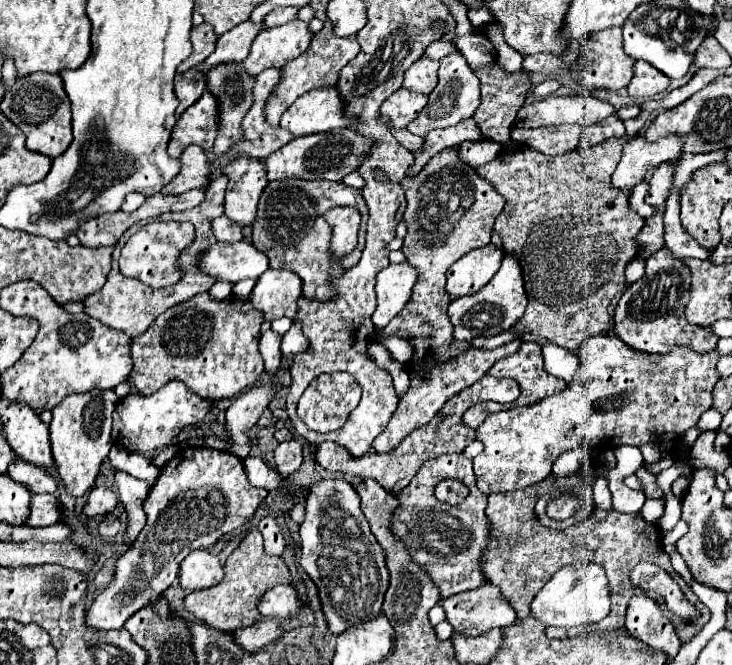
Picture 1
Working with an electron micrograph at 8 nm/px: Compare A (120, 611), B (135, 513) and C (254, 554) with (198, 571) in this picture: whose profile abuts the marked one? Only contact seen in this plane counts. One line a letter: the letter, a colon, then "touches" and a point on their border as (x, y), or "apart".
A: touches (187, 555)
B: apart
C: touches (213, 585)

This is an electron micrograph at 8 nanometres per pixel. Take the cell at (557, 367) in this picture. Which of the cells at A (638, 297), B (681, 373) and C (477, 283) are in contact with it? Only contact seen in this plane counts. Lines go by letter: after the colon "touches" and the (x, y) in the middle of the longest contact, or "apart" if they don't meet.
A: apart
B: touches (576, 372)
C: apart

